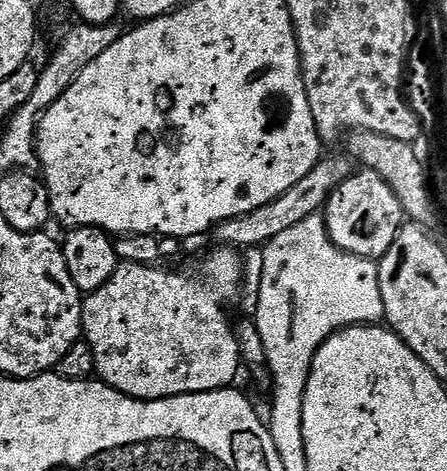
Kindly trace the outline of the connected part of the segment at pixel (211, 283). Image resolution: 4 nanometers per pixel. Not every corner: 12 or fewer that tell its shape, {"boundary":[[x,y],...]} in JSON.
{"boundary":[[121,261],[82,300],[96,376],[138,401],[228,389],[245,265]]}

